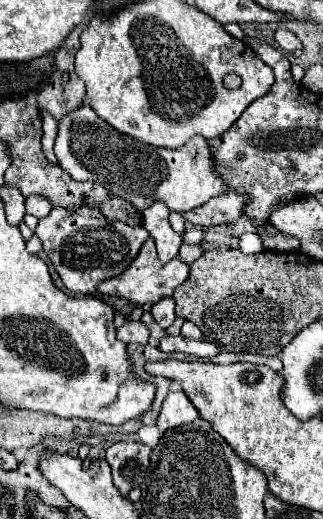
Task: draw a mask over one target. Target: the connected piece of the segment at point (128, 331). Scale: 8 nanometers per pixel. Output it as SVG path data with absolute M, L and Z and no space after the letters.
M126 320L124 326L118 328L118 338L126 344L134 344L134 342L146 344L148 336L150 336L150 332L144 326L144 322L140 322L140 320Z

